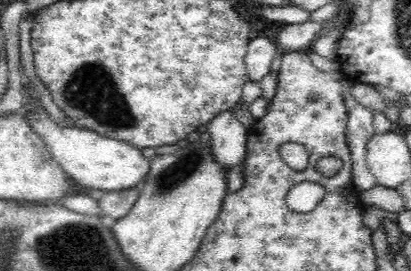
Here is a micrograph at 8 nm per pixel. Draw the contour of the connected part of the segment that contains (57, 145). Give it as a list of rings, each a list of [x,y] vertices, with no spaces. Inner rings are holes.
[[[36,101],[29,113],[24,113],[25,121],[32,130],[45,142],[52,158],[64,169],[64,172],[86,188],[104,192],[124,190],[142,184],[149,171],[149,162],[142,150],[113,138],[98,135],[90,129],[78,129],[58,125],[50,119],[46,108]]]

